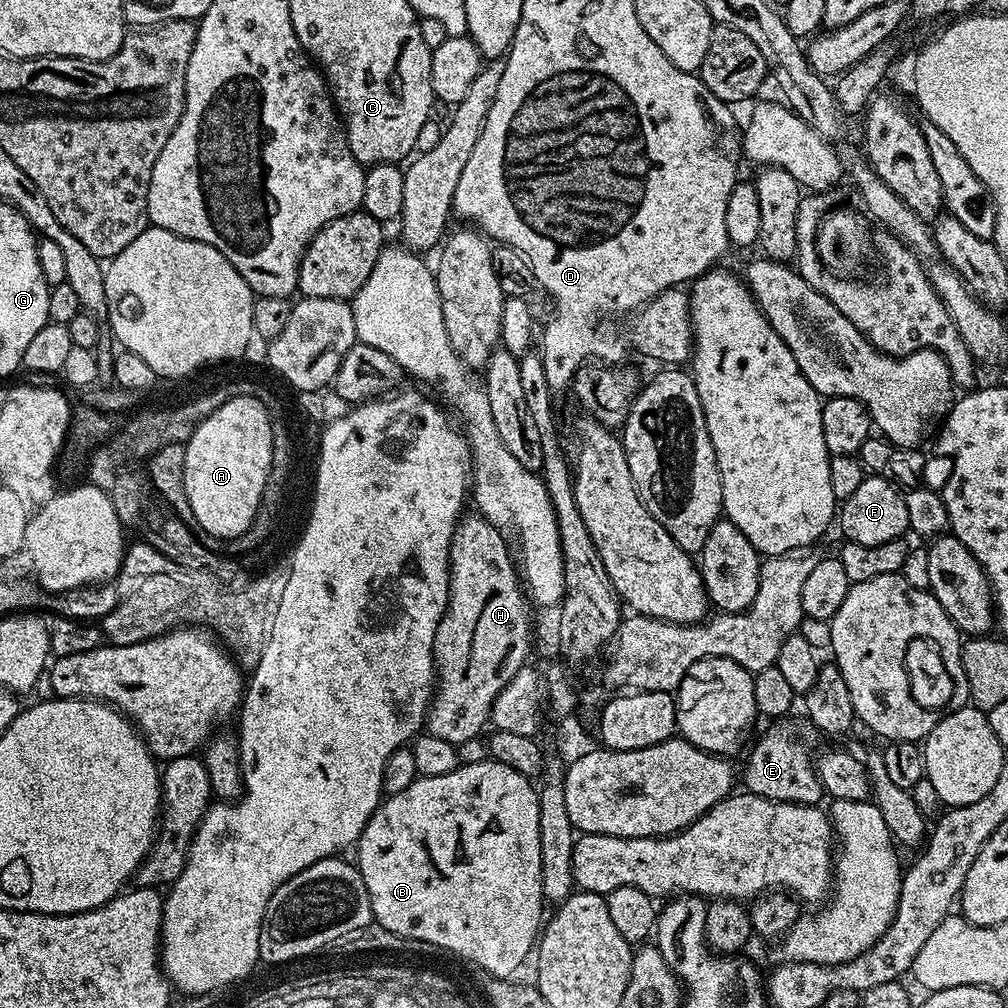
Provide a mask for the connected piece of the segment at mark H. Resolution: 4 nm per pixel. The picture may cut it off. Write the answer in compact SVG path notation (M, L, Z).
M469 514L461 515L460 519L457 520L456 529L450 542L450 550L448 551L448 606L444 615L440 618L440 624L436 627L434 642L432 643L432 656L436 660L436 674L439 683L435 685L426 713L427 735L433 736L434 738L443 738L444 741L455 745L460 745L466 742L467 739L479 737L481 733L483 733L483 728L485 727L487 729L489 727L494 698L498 698L498 694L506 686L508 679L510 679L519 668L525 667L527 660L524 659L527 658L528 647L532 644L532 616L528 613L529 601L526 599L526 592L522 587L522 580L518 575L518 568L514 563L513 553L512 556L508 553L508 544L504 541L505 533L501 531L501 529L496 528L488 520L485 520L480 514L474 514L474 516L468 515Z

